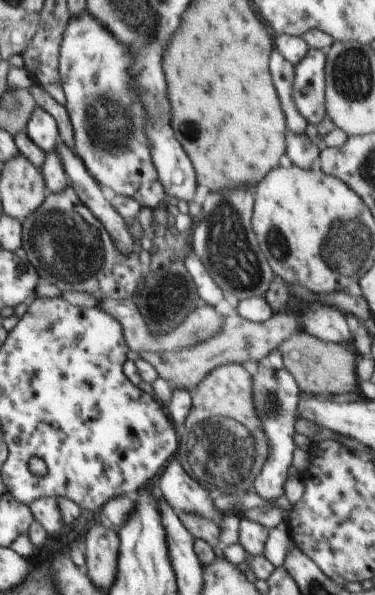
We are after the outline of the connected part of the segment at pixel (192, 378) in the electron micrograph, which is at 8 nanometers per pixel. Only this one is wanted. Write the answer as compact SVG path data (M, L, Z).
M296 310L273 312L272 316L264 322L253 322L242 318L236 312L231 312L224 317L224 324L222 324L220 332L216 332L214 336L192 346L192 348L184 348L177 352L146 351L139 354L144 361L155 368L159 377L166 380L172 389L186 388L186 390L192 391L210 370L222 366L222 364L237 363L242 366L251 366L254 362L265 361L272 350L275 350L298 330L302 330L302 326L300 326L300 312L296 312Z

